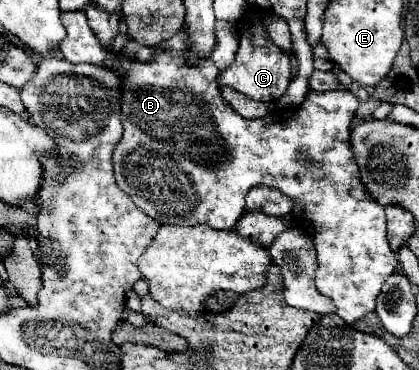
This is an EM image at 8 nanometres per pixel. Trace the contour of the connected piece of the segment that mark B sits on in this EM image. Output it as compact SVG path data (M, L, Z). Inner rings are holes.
M216 22L216 48L214 52L206 58L200 60L196 66L186 64L184 60L184 52L186 52L186 44L184 44L184 36L178 34L174 38L170 38L168 42L162 44L164 52L158 52L154 56L154 60L150 60L148 64L140 64L134 60L124 60L122 62L122 70L124 74L124 94L122 94L122 124L124 124L124 136L122 140L116 144L114 154L112 154L112 164L114 164L114 176L116 176L116 184L122 192L126 192L132 202L142 208L148 216L152 216L154 220L158 220L160 224L178 224L178 226L198 226L198 224L206 224L210 228L218 228L218 230L230 230L238 218L242 216L242 208L244 208L244 196L248 194L250 188L254 186L270 186L270 188L278 188L282 194L286 194L290 200L294 200L296 204L296 212L294 214L294 222L298 228L302 228L302 232L306 232L314 246L316 246L316 260L318 260L318 268L316 268L316 288L322 296L326 296L328 300L332 300L332 304L336 306L336 314L346 320L346 324L354 324L356 320L360 320L362 316L366 316L368 312L374 312L376 308L376 298L380 294L380 288L384 284L384 280L391 276L398 267L398 259L396 252L388 246L386 240L386 218L384 218L384 206L376 204L376 200L372 200L372 194L366 192L362 180L360 180L360 170L358 164L354 162L354 154L350 150L350 122L354 118L354 112L358 108L358 98L350 92L350 90L330 90L330 92L308 92L304 102L296 108L286 108L286 110L274 110L264 118L256 118L256 120L246 120L242 118L238 112L234 112L230 108L230 104L224 102L224 98L220 96L220 92L216 94L214 88L210 86L218 86L214 84L216 80L212 80L212 84L204 84L204 78L216 78L222 68L228 68L228 64L232 64L234 56L236 56L236 48L238 48L238 40L240 40L240 32L236 24L228 24L228 22Z

